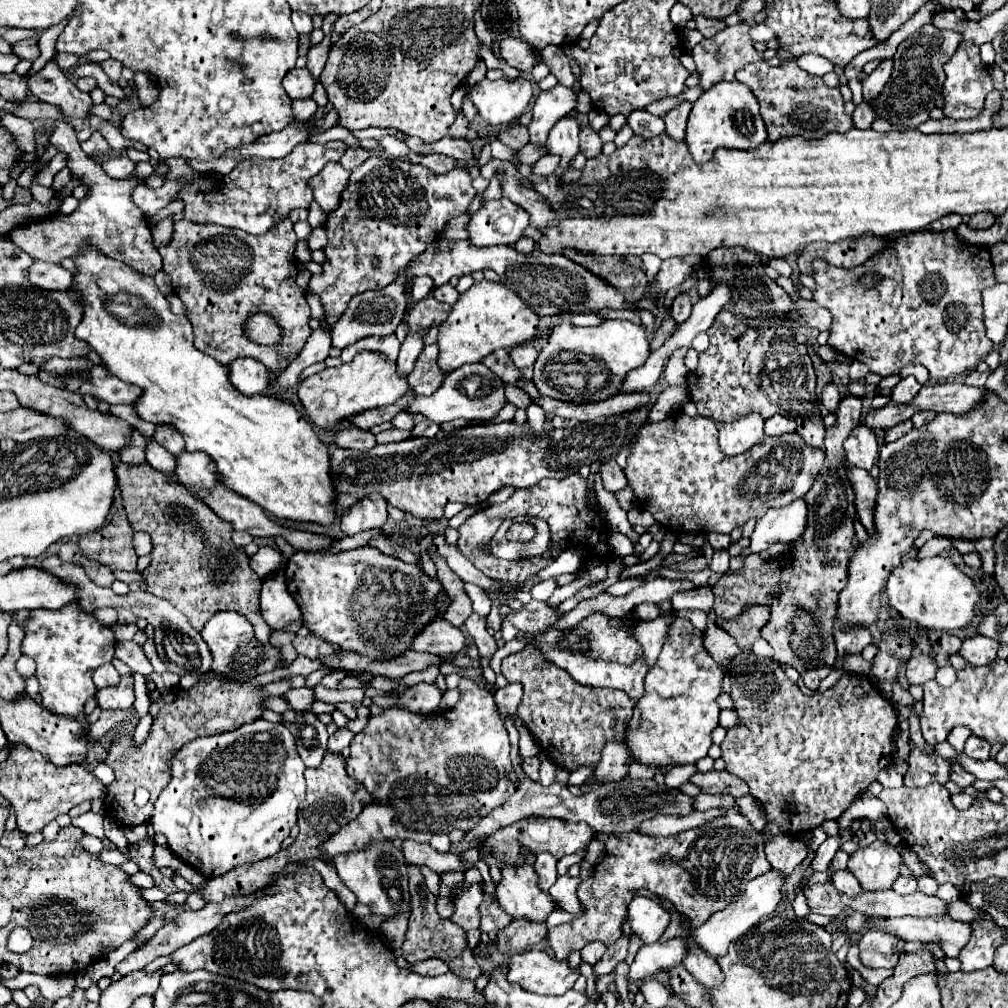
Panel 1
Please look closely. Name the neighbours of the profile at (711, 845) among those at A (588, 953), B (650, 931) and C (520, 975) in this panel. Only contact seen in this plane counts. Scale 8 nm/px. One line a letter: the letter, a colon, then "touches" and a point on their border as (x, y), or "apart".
A: touches (592, 942)
B: touches (627, 906)
C: touches (559, 959)

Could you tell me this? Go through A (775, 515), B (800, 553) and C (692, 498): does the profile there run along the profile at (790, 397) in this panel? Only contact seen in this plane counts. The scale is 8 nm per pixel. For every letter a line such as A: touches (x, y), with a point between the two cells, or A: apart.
A: apart
B: touches (824, 440)
C: touches (807, 443)

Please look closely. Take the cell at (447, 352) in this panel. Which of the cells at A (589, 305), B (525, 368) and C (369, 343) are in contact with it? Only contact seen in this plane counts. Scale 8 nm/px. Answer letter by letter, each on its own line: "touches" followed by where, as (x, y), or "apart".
A: touches (520, 297)
B: touches (521, 344)
C: apart

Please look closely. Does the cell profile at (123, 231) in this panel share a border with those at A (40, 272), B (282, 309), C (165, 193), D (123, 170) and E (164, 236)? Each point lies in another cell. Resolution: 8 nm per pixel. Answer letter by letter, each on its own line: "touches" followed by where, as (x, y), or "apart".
A: touches (47, 262)
B: touches (161, 258)
C: touches (136, 204)
D: touches (113, 177)
E: touches (152, 240)

